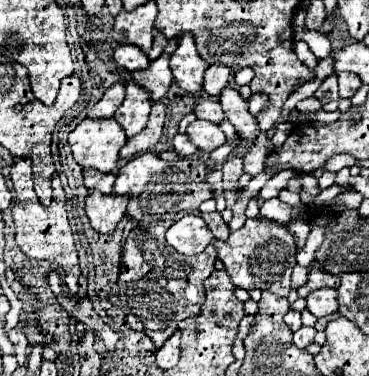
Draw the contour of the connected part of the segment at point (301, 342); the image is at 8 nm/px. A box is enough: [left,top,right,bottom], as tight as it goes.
[294,326,316,348]

